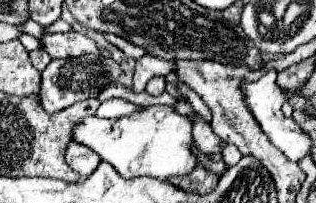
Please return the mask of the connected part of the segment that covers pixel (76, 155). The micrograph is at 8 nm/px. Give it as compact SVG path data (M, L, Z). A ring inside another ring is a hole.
M70 142L70 146L66 148L66 164L82 178L90 176L94 172L94 166L98 166L98 162L100 162L98 154L94 154L94 150L86 146L78 146L76 142Z

